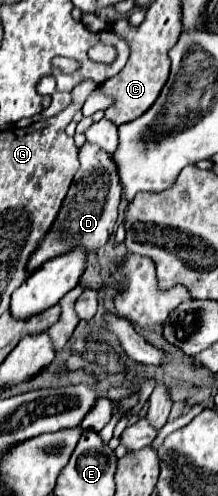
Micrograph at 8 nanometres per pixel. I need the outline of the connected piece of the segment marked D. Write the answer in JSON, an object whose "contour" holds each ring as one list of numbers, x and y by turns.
{"contour":[[85,142,79,148,79,160,81,160,81,168,73,178,73,184,57,216,57,222,53,224,53,230,49,230,45,242,37,248,37,252,29,260,29,272,37,270,43,262,55,256,61,256,77,246,85,246,89,252,97,250,113,234,115,220,117,220,117,208,121,202,121,192,123,192,123,186,117,174,117,164,109,152,89,142]]}

